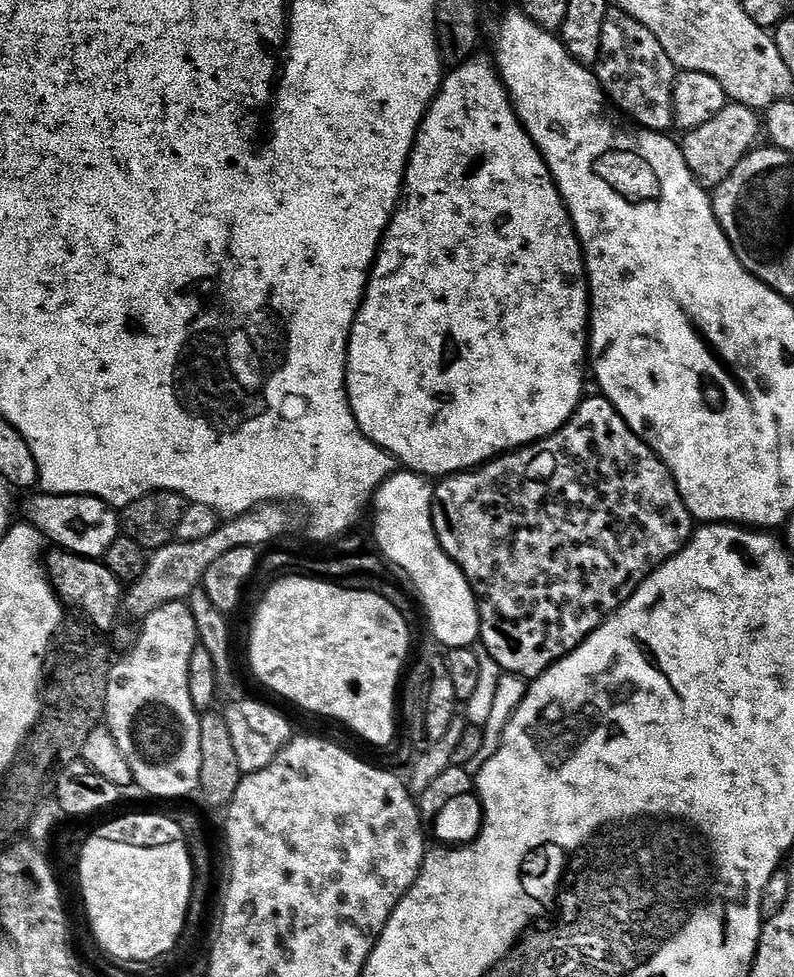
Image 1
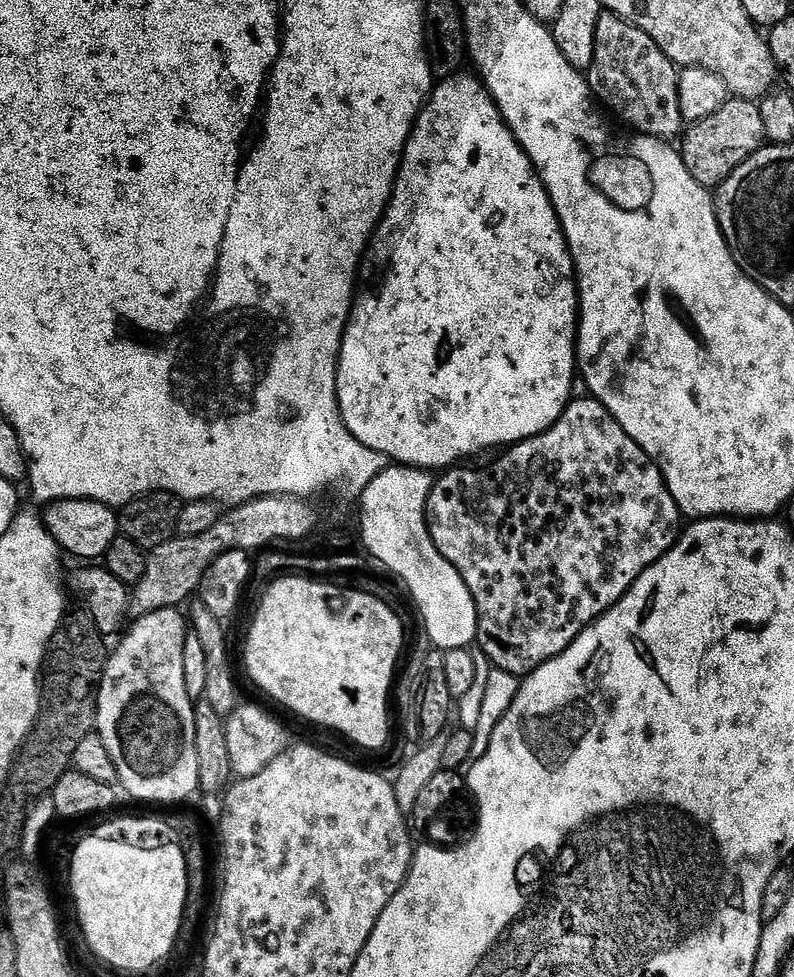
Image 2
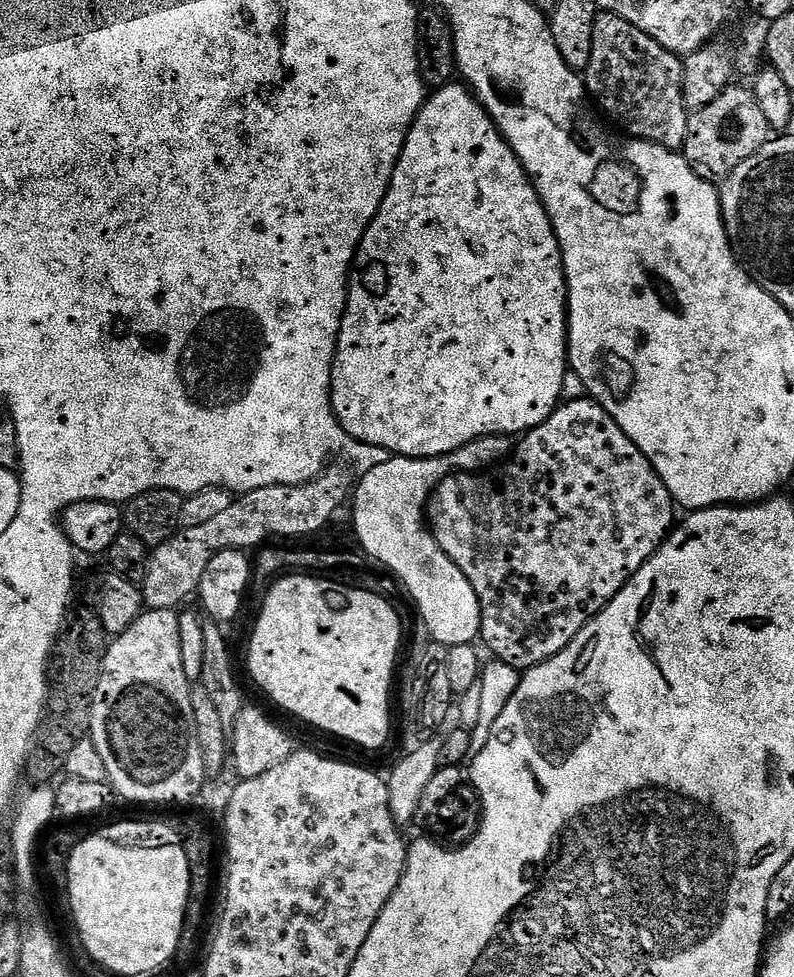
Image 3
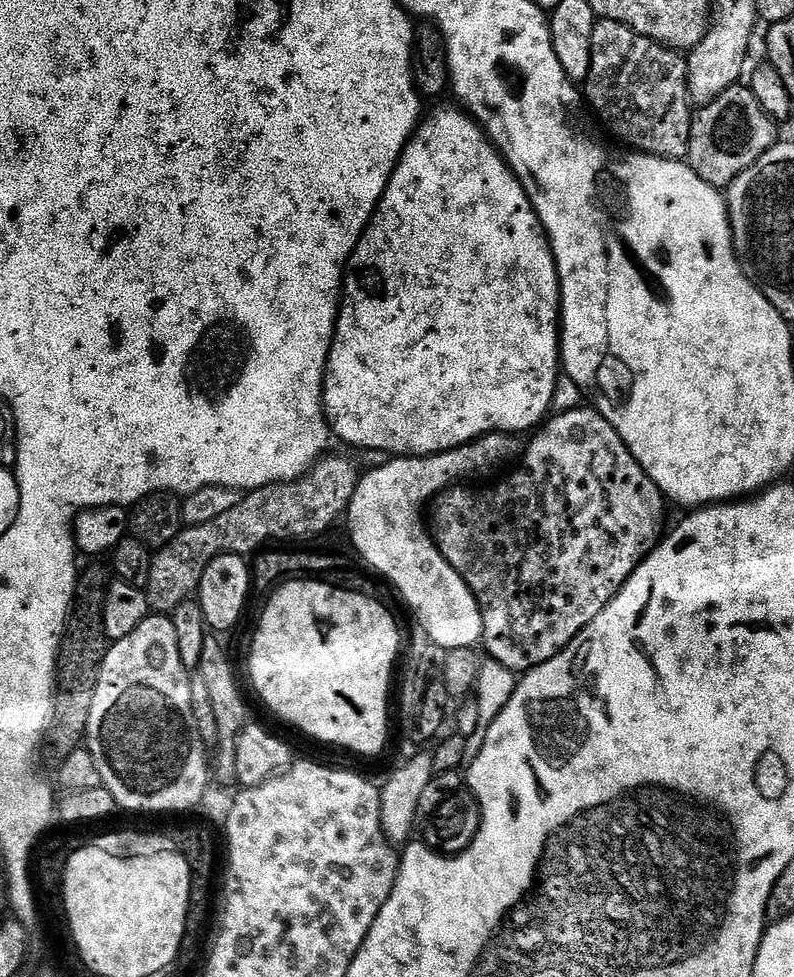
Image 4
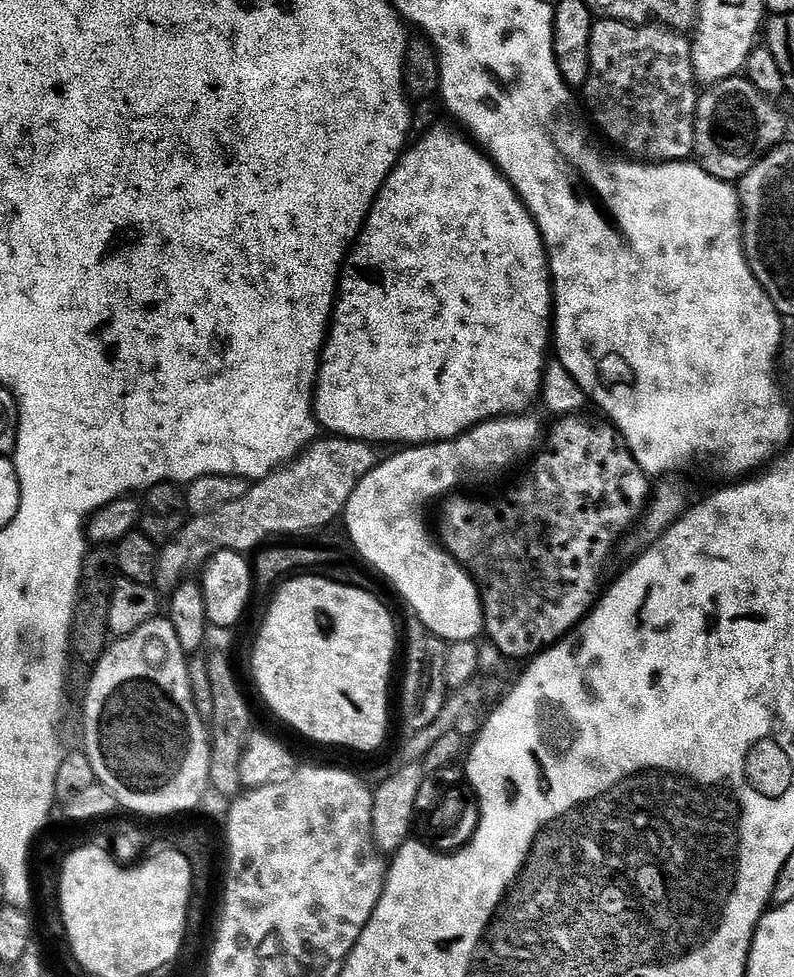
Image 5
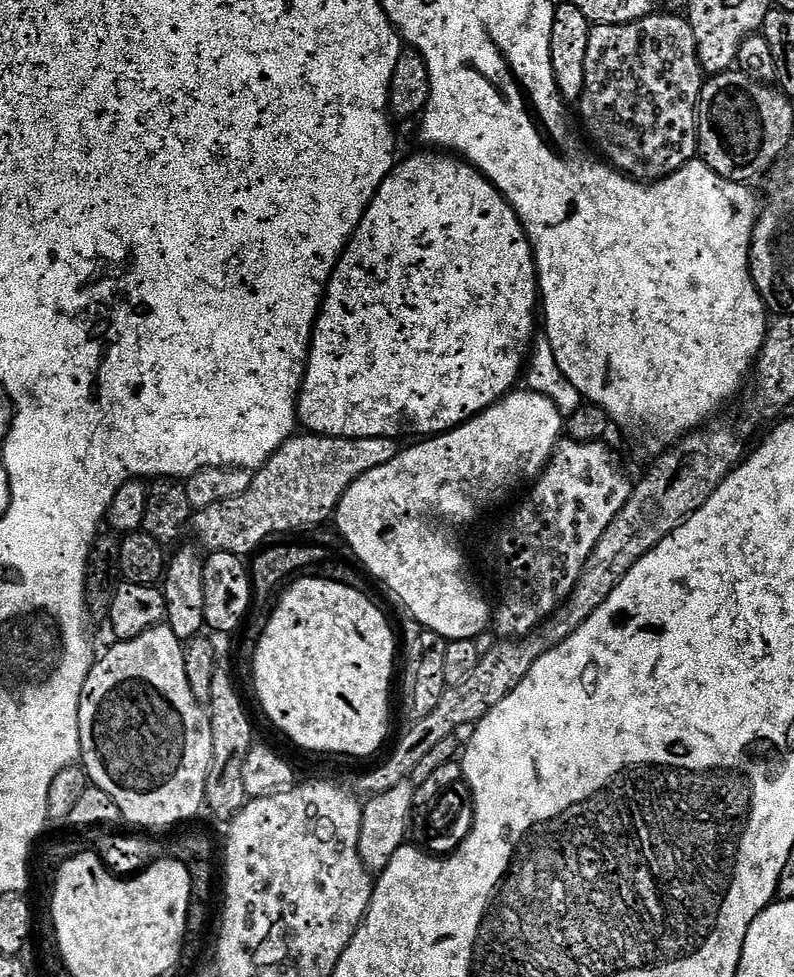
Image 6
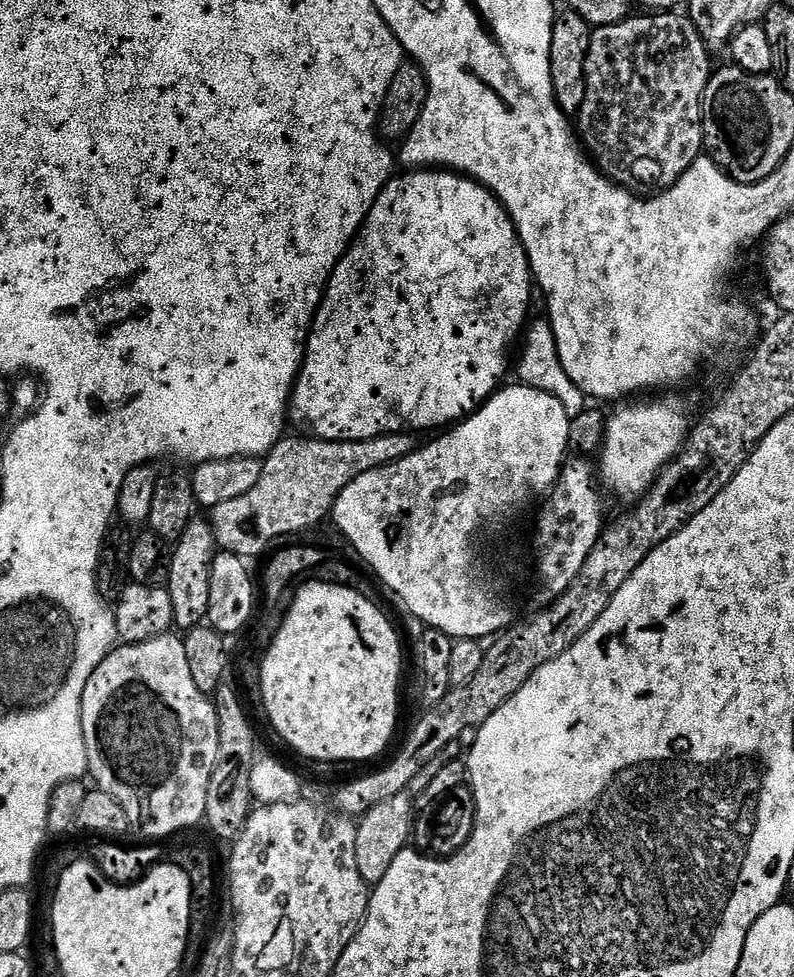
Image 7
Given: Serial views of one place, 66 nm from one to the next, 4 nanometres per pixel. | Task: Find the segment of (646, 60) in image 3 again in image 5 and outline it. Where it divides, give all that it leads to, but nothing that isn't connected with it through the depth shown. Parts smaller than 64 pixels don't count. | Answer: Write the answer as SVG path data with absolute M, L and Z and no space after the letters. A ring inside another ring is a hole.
M600 18L593 23L590 34L590 74L588 81L583 86L582 95L592 111L591 123L604 131L604 136L612 144L621 148L621 153L627 154L637 162L651 162L653 164L671 164L673 162L684 162L693 155L696 147L696 101L698 99L698 85L694 74L694 62L692 61L692 42L687 35L679 31L665 28L663 26L637 26L634 24L623 24L620 20L609 20Z

